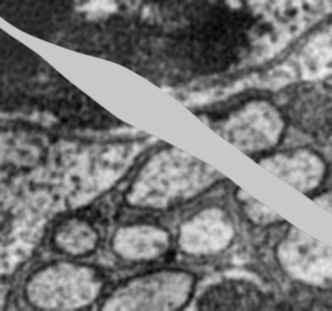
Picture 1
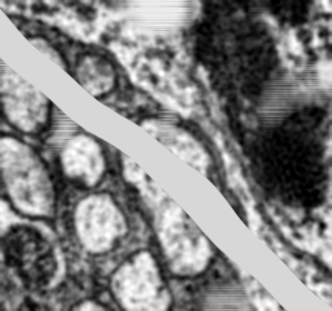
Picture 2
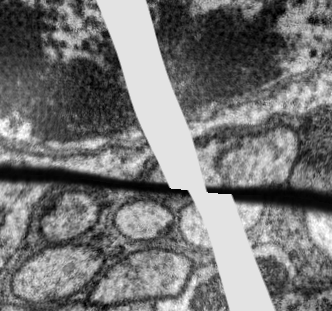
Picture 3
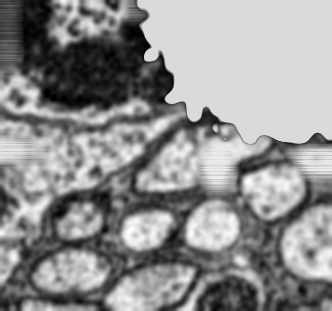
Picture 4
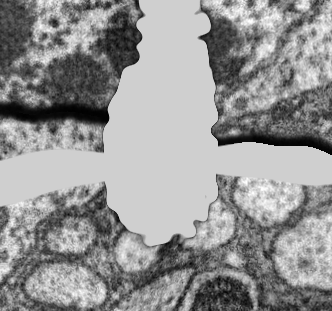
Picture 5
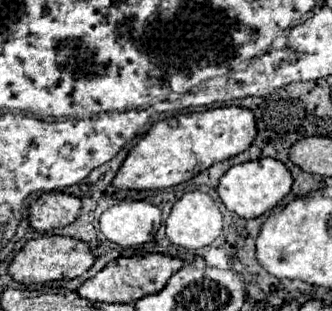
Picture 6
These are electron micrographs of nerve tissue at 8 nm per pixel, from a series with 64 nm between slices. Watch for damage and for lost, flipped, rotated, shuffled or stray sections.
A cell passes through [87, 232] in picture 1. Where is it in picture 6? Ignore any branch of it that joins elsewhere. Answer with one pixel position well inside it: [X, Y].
[55, 210]

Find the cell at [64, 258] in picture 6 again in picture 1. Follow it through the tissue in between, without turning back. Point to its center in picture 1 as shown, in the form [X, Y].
[67, 286]

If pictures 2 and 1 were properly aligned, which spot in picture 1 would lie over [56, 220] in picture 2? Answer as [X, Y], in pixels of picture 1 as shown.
[197, 271]

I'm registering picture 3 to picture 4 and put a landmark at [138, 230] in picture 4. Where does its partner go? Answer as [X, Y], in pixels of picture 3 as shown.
[135, 220]

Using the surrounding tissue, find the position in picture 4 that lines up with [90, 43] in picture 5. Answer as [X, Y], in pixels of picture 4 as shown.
[107, 31]

